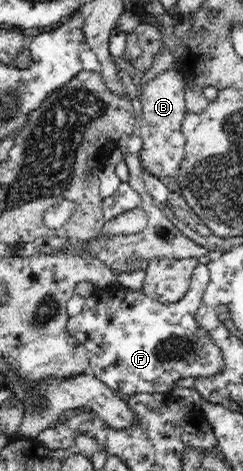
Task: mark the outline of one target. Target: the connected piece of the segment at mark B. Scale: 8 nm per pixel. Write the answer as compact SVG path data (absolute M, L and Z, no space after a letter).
M172 67L158 73L142 88L140 96L142 119L137 128L142 138L140 164L147 173L159 177L166 183L168 177L176 176L182 159L185 157L185 135L181 130L187 107L185 106L185 91L189 85L185 74L178 68Z

